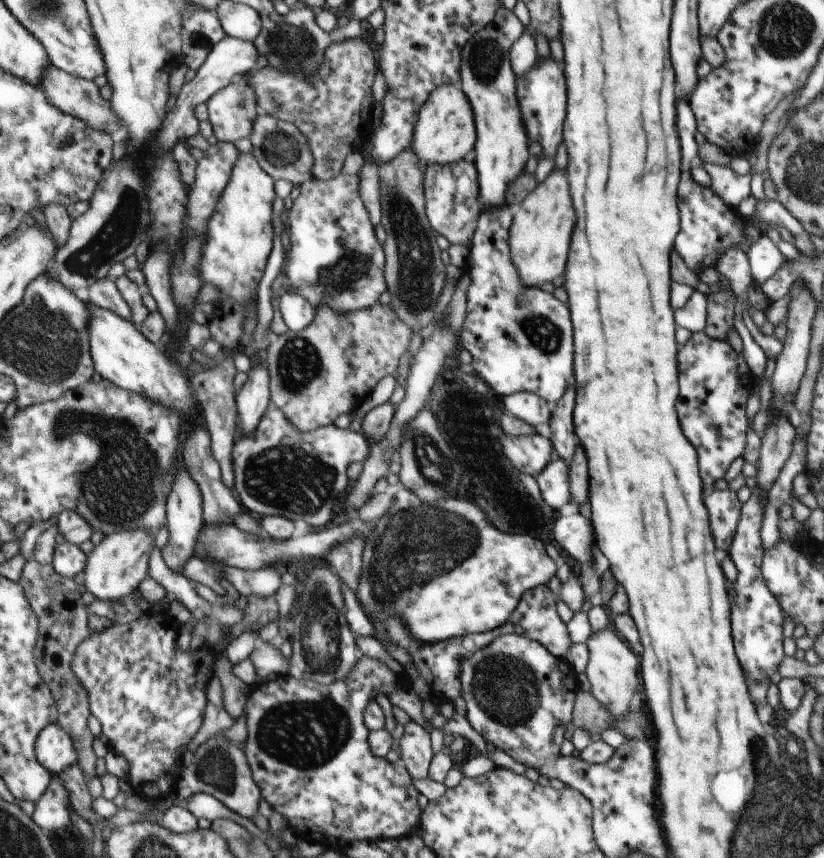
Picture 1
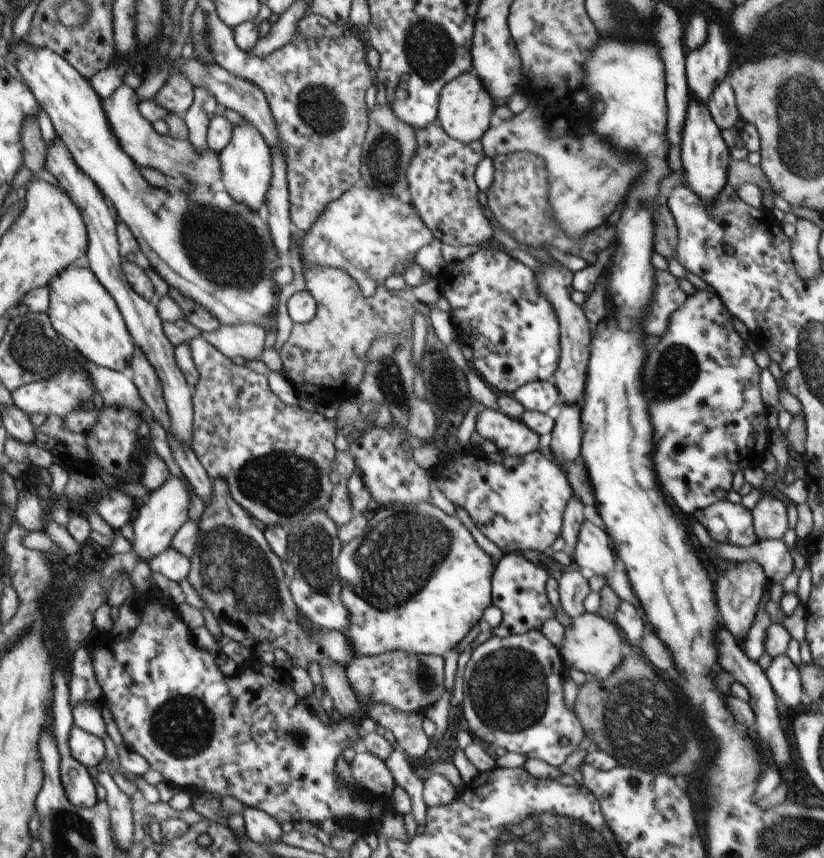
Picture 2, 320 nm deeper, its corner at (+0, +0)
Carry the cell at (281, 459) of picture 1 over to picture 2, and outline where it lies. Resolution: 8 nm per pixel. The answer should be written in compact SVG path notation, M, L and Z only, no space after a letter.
M205 337L190 343L200 379L194 391L194 448L203 466L216 481L225 479L233 498L263 527L300 523L313 511L330 507L334 484L330 474L338 450L335 450L338 420L327 419L316 411L283 402L270 387L268 375L239 366Z

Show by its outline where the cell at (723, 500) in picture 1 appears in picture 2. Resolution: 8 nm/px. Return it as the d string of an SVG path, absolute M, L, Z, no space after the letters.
M723 499L699 510L699 514L693 514L693 518L703 524L705 530L711 530L707 534L715 542L748 547L757 540L749 509L741 503L731 504Z

